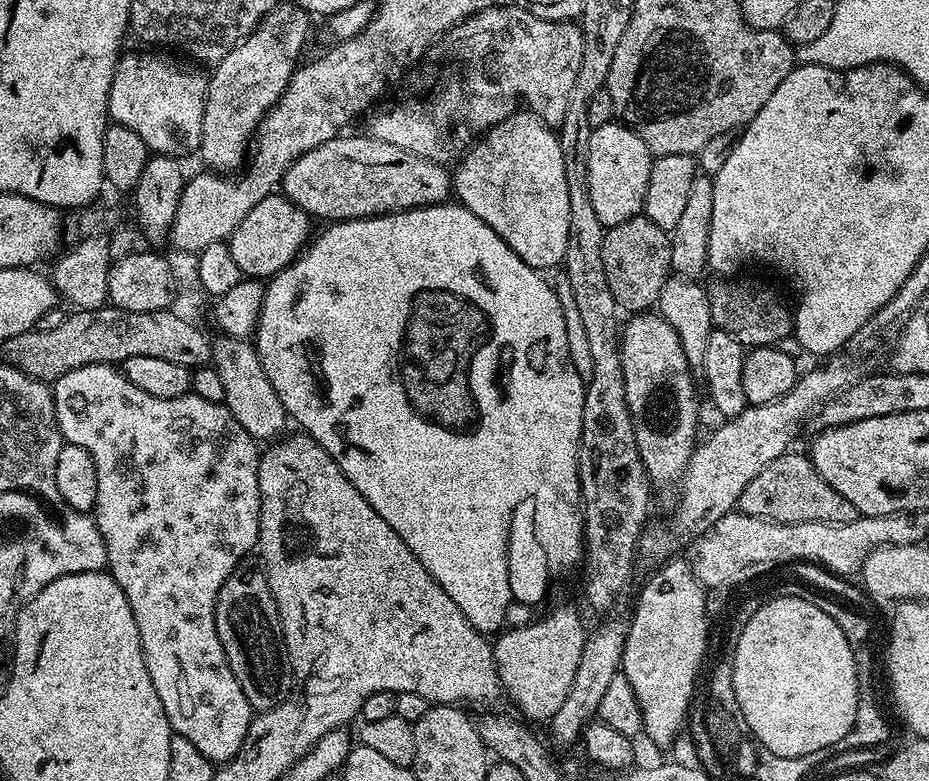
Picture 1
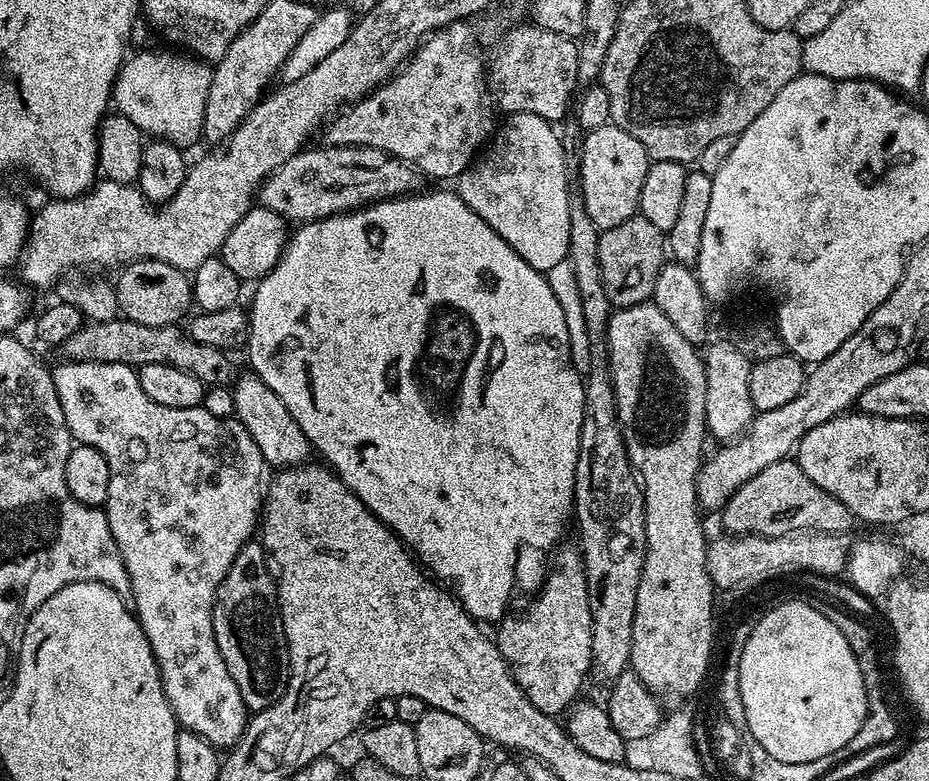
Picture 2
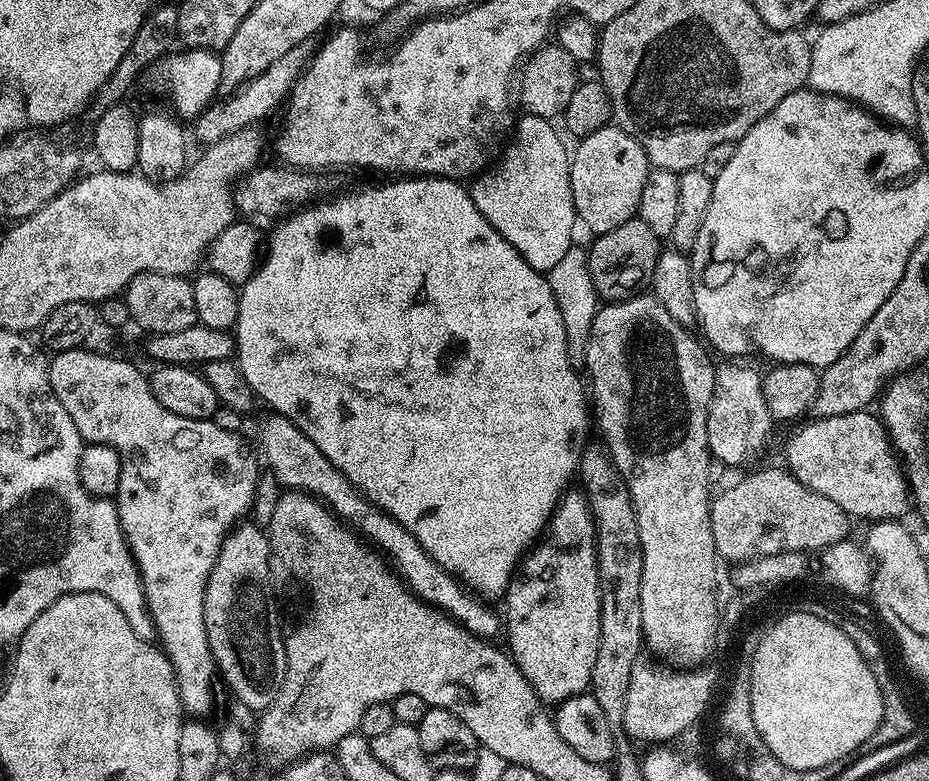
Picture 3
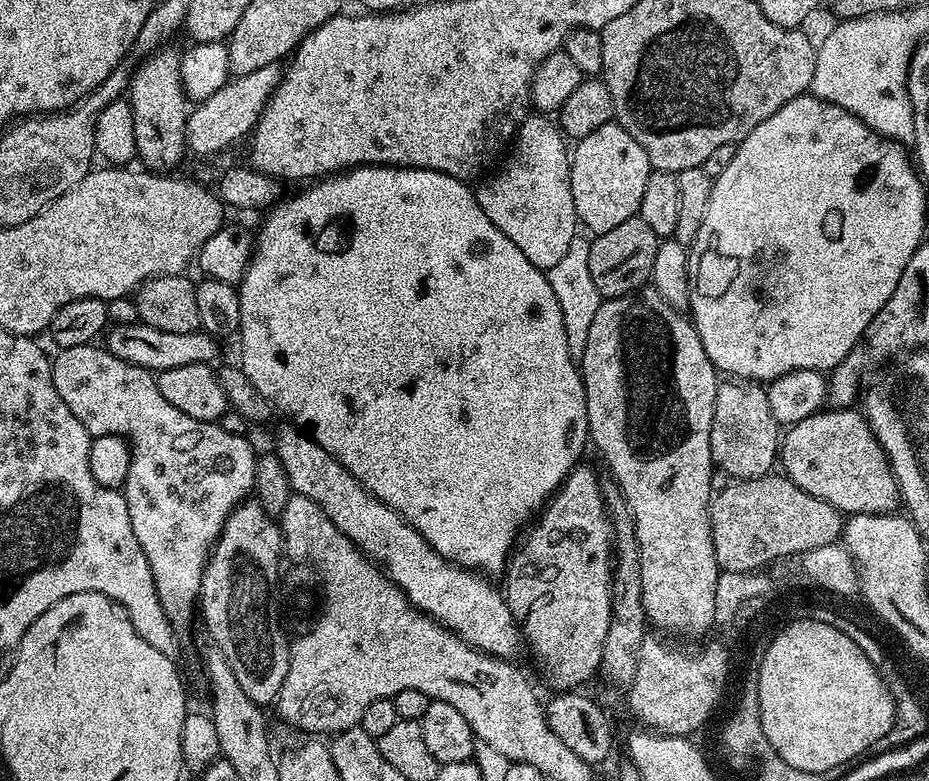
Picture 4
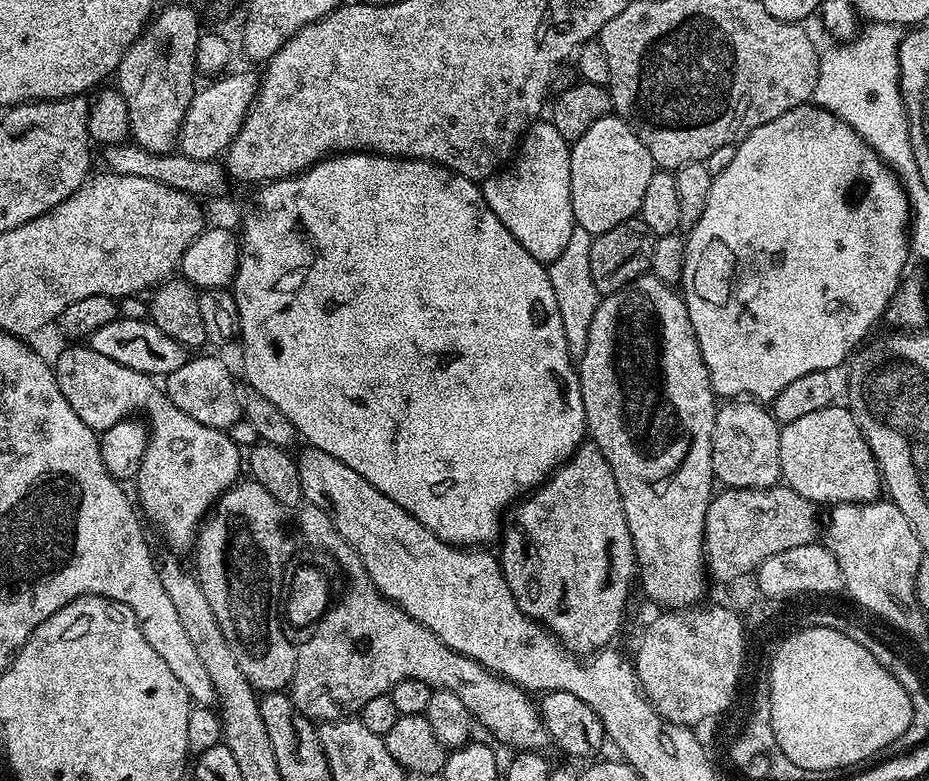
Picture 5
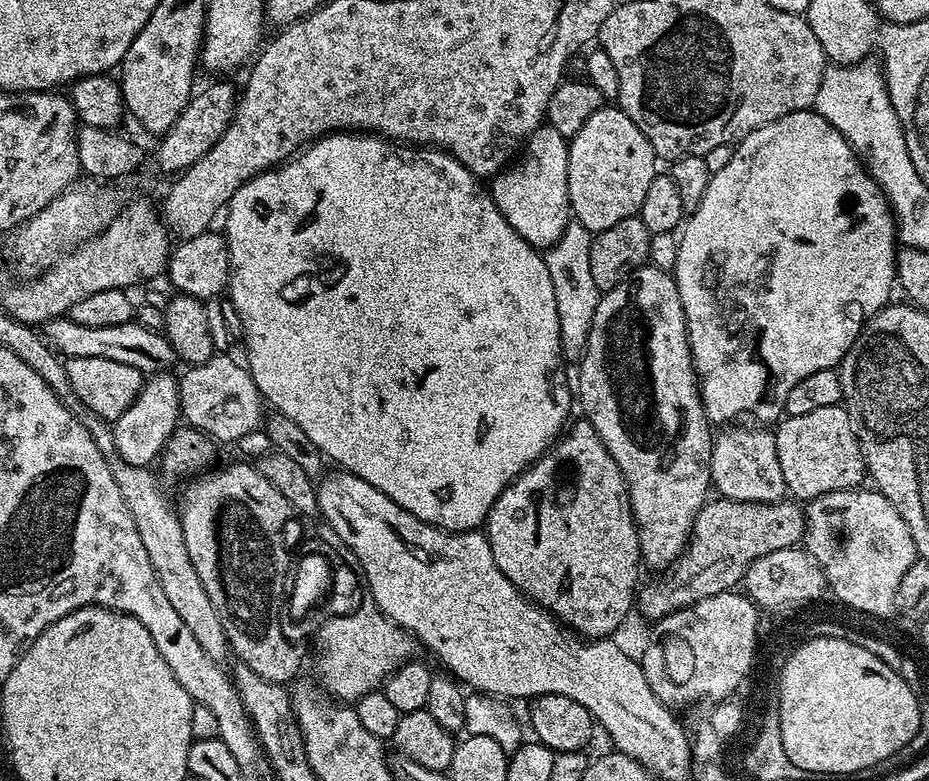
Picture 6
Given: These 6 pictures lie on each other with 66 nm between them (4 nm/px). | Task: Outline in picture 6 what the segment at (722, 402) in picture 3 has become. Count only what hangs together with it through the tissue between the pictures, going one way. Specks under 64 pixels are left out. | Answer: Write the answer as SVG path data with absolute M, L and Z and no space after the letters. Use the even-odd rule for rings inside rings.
M728 426L724 432L712 441L712 457L708 465L712 475L711 487L716 488L725 500L737 500L738 502L758 502L759 504L772 504L775 500L783 500L786 496L784 479L782 478L782 466L778 466L778 450L776 449L776 437L767 427L752 426L756 428L736 428L740 426Z

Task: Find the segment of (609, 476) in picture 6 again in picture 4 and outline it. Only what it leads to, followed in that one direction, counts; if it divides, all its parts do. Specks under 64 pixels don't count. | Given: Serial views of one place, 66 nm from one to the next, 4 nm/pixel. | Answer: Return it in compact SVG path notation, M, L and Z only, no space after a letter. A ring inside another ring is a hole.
M584 467L572 469L555 496L544 505L534 523L523 533L522 543L513 551L506 565L508 585L502 588L523 643L527 651L528 648L532 651L549 686L556 688L552 690L579 689L584 686L580 684L599 673L602 646L606 646L606 630L610 630L614 529L608 509L604 507L601 485L596 485L595 474Z

